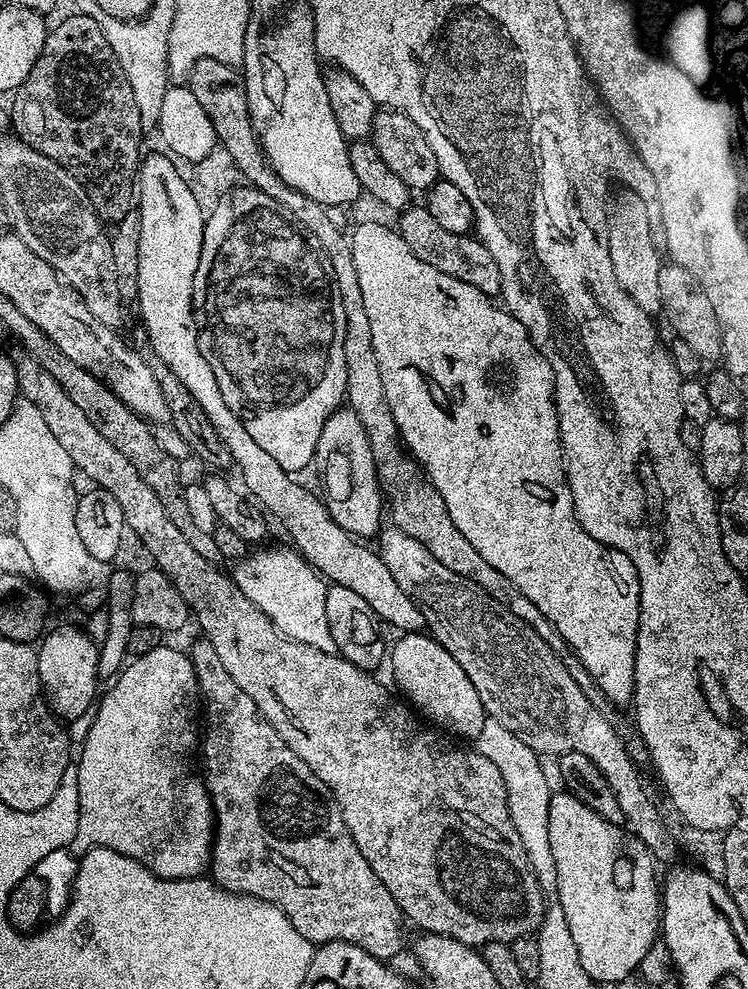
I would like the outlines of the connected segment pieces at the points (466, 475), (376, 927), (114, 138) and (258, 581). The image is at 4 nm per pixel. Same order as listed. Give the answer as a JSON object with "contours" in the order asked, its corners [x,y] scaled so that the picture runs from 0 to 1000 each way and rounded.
{"contours":[[[[492,222],[468,235],[468,242],[473,253],[473,270],[479,273],[479,285],[484,288],[484,305],[489,305],[489,319],[495,321],[495,338],[500,338],[500,358],[511,374],[516,406],[527,419],[527,427],[529,434],[535,436],[539,452],[570,478],[571,485],[582,491],[586,499],[591,499],[591,508],[596,508],[596,516],[602,516],[602,528],[607,528],[607,532],[618,536],[619,543],[646,564],[650,564],[667,579],[676,580],[682,588],[687,588],[693,597],[698,597],[703,605],[709,605],[714,613],[725,617],[725,621],[739,630],[746,641],[759,651],[762,659],[775,666],[778,673],[787,678],[789,685],[802,696],[814,713],[844,713],[850,703],[848,677],[850,646],[856,636],[853,580],[848,576],[848,568],[842,568],[837,560],[789,544],[789,540],[783,540],[783,536],[778,536],[773,528],[754,472],[754,455],[749,451],[743,391],[735,366],[730,366],[730,362],[717,353],[706,340],[703,330],[698,330],[693,322],[683,320],[678,311],[664,306],[659,300],[644,297],[644,293],[623,285],[612,285],[612,281],[602,281],[602,277],[591,277],[591,273],[564,265],[564,261],[559,261],[551,256],[548,249],[543,249],[528,230],[517,231],[503,222]]],[[[267,645],[267,648],[258,655],[254,655],[254,662],[267,695],[270,720],[271,723],[273,720],[278,723],[278,729],[274,732],[271,729],[270,732],[270,764],[273,760],[270,788],[278,794],[278,804],[283,807],[283,820],[286,822],[282,889],[287,890],[295,898],[302,898],[307,902],[322,902],[326,906],[338,906],[372,916],[372,920],[377,920],[382,924],[382,928],[388,928],[393,940],[398,940],[398,944],[404,944],[404,948],[413,950],[418,957],[456,950],[457,952],[468,952],[473,957],[484,957],[484,961],[489,961],[489,965],[495,965],[500,969],[515,973],[524,972],[532,964],[541,962],[543,959],[543,950],[540,954],[543,927],[527,912],[521,900],[516,900],[516,896],[511,896],[511,888],[505,888],[505,884],[500,884],[495,872],[489,872],[489,868],[484,868],[484,859],[479,859],[479,851],[473,851],[473,847],[457,827],[457,819],[444,805],[444,800],[430,791],[430,787],[425,787],[425,783],[420,783],[420,779],[414,779],[414,775],[409,775],[409,770],[404,770],[404,766],[398,766],[398,762],[393,762],[393,758],[388,758],[388,754],[382,754],[382,750],[374,745],[372,738],[366,738],[366,734],[361,734],[361,730],[356,730],[356,726],[348,721],[345,714],[340,714],[334,702],[328,702],[313,690],[313,686],[307,686],[307,680],[297,674],[291,660],[287,659],[286,653],[281,653],[278,646]]],[[[95,15],[88,17],[76,28],[71,27],[66,31],[61,42],[56,47],[56,55],[51,55],[51,63],[45,63],[45,71],[40,71],[40,75],[35,75],[35,83],[29,83],[29,87],[23,89],[15,98],[15,101],[17,101],[16,109],[13,108],[13,125],[15,128],[21,128],[19,133],[25,141],[33,142],[41,150],[61,156],[61,160],[78,164],[84,170],[90,170],[94,176],[102,178],[103,184],[115,192],[115,196],[120,200],[126,212],[132,216],[135,223],[146,224],[144,222],[150,222],[148,224],[158,224],[163,220],[168,220],[171,214],[178,213],[179,195],[184,190],[184,171],[190,161],[190,153],[187,154],[190,130],[184,108],[183,104],[179,103],[179,92],[174,89],[174,83],[170,82],[168,75],[163,71],[152,51],[147,51],[147,42],[142,42],[136,29],[131,27],[131,22],[126,22],[126,18],[119,16]]],[[[389,552],[381,554],[353,554],[338,557],[326,565],[314,567],[307,581],[310,586],[366,629],[366,633],[378,643],[390,647],[422,651],[425,645],[437,644],[436,601],[440,592],[425,581],[421,574]]]]}

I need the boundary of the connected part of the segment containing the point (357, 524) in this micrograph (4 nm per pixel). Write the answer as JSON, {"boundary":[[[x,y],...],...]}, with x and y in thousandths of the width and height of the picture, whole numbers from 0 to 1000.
{"boundary":[[[451,413],[430,431],[430,443],[425,443],[422,452],[421,473],[428,480],[428,489],[433,492],[430,502],[444,526],[477,544],[501,543],[511,533],[508,485],[503,481],[503,468],[489,443],[489,435],[484,427],[479,427],[479,419],[473,419],[469,413]]]}

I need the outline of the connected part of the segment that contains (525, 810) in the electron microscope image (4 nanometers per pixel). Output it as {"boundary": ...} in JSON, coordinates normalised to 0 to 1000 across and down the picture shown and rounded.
{"boundary":[[[652,726],[648,727],[644,738],[636,743],[634,749],[636,759],[644,762],[644,766],[655,766],[666,780],[671,782],[671,791],[676,791],[676,811],[682,819],[682,831],[687,831],[687,839],[693,839],[693,847],[698,847],[698,855],[703,858],[703,868],[709,872],[711,882],[717,885],[717,891],[729,907],[738,908],[743,905],[743,873],[738,867],[738,860],[733,858],[733,812],[738,806],[735,796],[733,797],[733,785],[722,774],[723,765],[713,756],[703,754],[698,746],[693,746],[671,730]]]}

